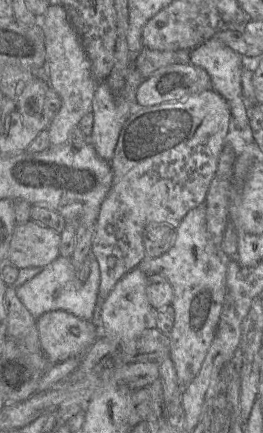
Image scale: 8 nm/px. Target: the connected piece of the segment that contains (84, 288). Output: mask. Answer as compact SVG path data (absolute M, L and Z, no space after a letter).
M60 255L42 272L19 286L16 295L36 320L42 314L55 310L66 311L86 321L92 320L100 287L100 267L96 257L91 259L90 274L84 282L78 278L78 270L74 269L71 259Z

